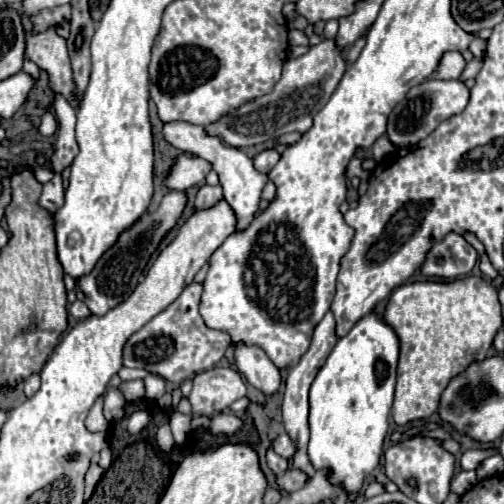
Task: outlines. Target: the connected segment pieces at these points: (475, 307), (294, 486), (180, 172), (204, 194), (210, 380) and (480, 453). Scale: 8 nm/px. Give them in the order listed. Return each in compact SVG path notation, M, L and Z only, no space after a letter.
M466 276L454 282L414 282L398 286L388 298L384 320L396 332L400 340L398 382L392 406L392 418L398 426L406 426L412 420L430 418L438 408L438 396L446 388L452 376L462 370L462 364L484 360L492 350L492 340L502 328L502 314L496 288L480 276Z
M288 468L282 476L276 476L276 484L286 492L294 492L306 484L306 476L302 476L302 472L294 472L294 468Z
M180 154L174 160L174 164L168 168L168 172L164 176L164 184L170 190L186 190L194 184L202 184L210 170L212 168L210 168L210 164L206 164L206 160L202 160L198 156Z
M202 186L196 194L196 202L194 202L194 208L196 210L206 210L206 208L212 208L216 206L220 200L222 200L222 188L220 186Z
M212 368L194 376L188 400L192 404L192 416L212 416L224 412L242 396L246 396L246 386L236 370Z
M466 450L460 458L460 468L462 470L476 470L478 464L486 456L492 456L492 454L498 454L498 450Z

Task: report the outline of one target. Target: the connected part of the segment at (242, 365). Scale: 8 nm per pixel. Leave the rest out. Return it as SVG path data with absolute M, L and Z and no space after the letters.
M244 342L234 344L234 360L240 374L264 394L274 394L280 386L280 372L272 360L258 346L248 346Z

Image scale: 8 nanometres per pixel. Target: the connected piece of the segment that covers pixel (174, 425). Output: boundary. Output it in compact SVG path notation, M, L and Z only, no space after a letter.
M174 413L170 416L169 425L177 445L184 444L189 433L192 431L191 419L189 416L180 413Z

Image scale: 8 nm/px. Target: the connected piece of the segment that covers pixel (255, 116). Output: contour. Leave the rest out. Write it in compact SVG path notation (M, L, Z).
M322 40L298 58L288 58L282 68L282 78L274 86L274 90L266 96L246 102L234 114L222 116L214 124L204 126L206 134L218 136L224 144L232 148L248 148L254 144L264 144L276 140L286 132L306 132L312 128L312 118L326 106L334 88L338 86L342 74L346 70L346 62L336 48L334 40Z

